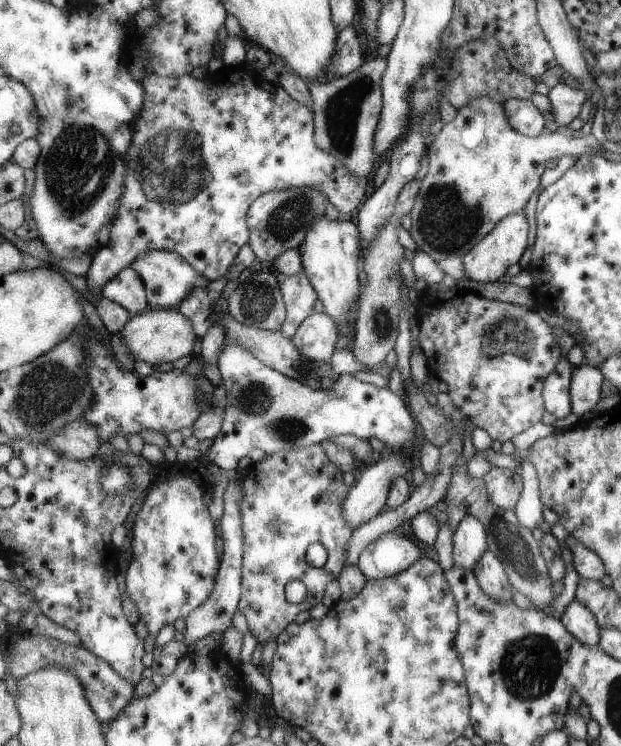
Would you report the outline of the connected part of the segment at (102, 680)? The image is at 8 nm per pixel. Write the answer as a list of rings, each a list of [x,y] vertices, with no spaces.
[[[25,632],[25,636],[20,640],[16,651],[11,656],[12,659],[8,659],[10,671],[18,680],[51,665],[71,669],[83,681],[93,708],[96,710],[100,721],[106,725],[113,724],[123,715],[124,708],[129,707],[131,701],[135,698],[136,685],[125,680],[124,676],[120,675],[104,658],[98,657],[84,646],[72,646],[72,644],[60,642],[56,638],[34,636],[34,634]]]

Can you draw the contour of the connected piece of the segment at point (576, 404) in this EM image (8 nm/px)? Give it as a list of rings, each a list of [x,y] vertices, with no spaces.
[[[580,365],[571,375],[572,420],[579,420],[584,414],[594,411],[602,394],[603,375],[598,367]]]

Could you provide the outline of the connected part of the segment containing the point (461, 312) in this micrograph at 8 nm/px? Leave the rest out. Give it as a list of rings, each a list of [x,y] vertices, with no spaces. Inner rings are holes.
[[[458,286],[447,292],[426,289],[417,305],[421,351],[426,357],[428,370],[440,382],[448,384],[448,395],[455,407],[472,422],[472,427],[483,429],[492,441],[510,441],[517,434],[538,424],[544,414],[542,380],[551,375],[558,363],[558,344],[552,328],[540,318],[538,308],[528,309],[501,301],[489,300],[464,291]]]

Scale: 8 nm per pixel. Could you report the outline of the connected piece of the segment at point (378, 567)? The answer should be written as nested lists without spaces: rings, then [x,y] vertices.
[[[395,530],[372,540],[360,554],[357,566],[367,579],[382,579],[403,572],[420,556],[420,550]]]

